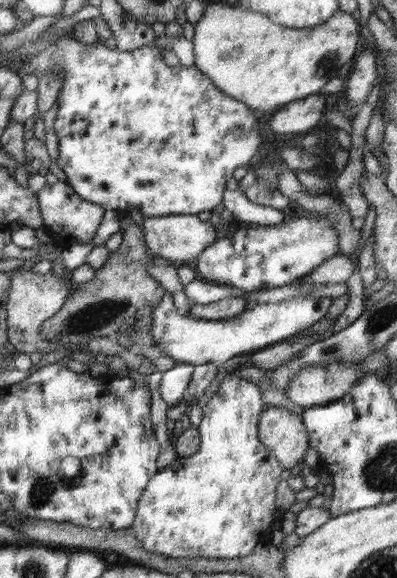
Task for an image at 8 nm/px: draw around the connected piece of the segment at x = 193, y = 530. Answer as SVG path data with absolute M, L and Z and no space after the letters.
M236 372L226 376L218 386L216 395L202 407L204 417L196 426L200 436L200 449L194 455L178 457L178 461L166 465L163 471L149 480L149 486L146 486L137 507L137 517L129 527L146 551L176 559L244 558L249 557L258 546L258 541L262 539L260 531L270 529L268 515L272 515L272 511L276 509L274 491L280 481L283 464L261 443L260 432L256 431L260 413L264 411L263 394L258 386L251 380L242 379Z

